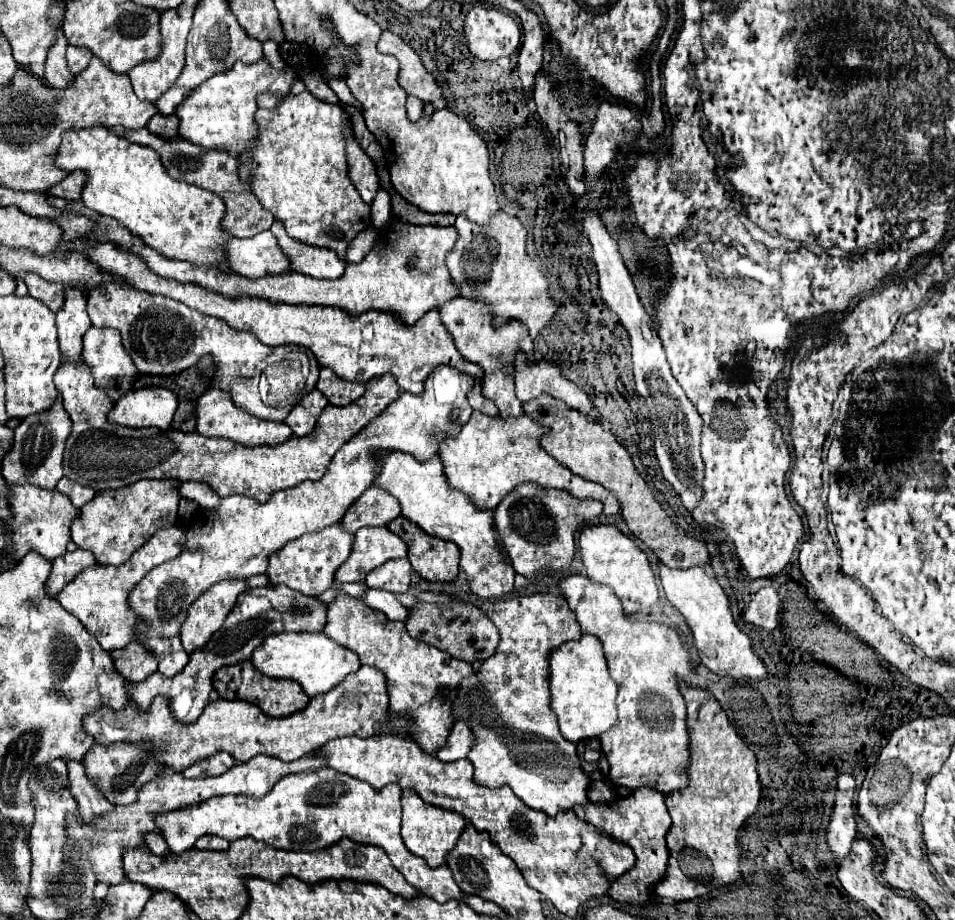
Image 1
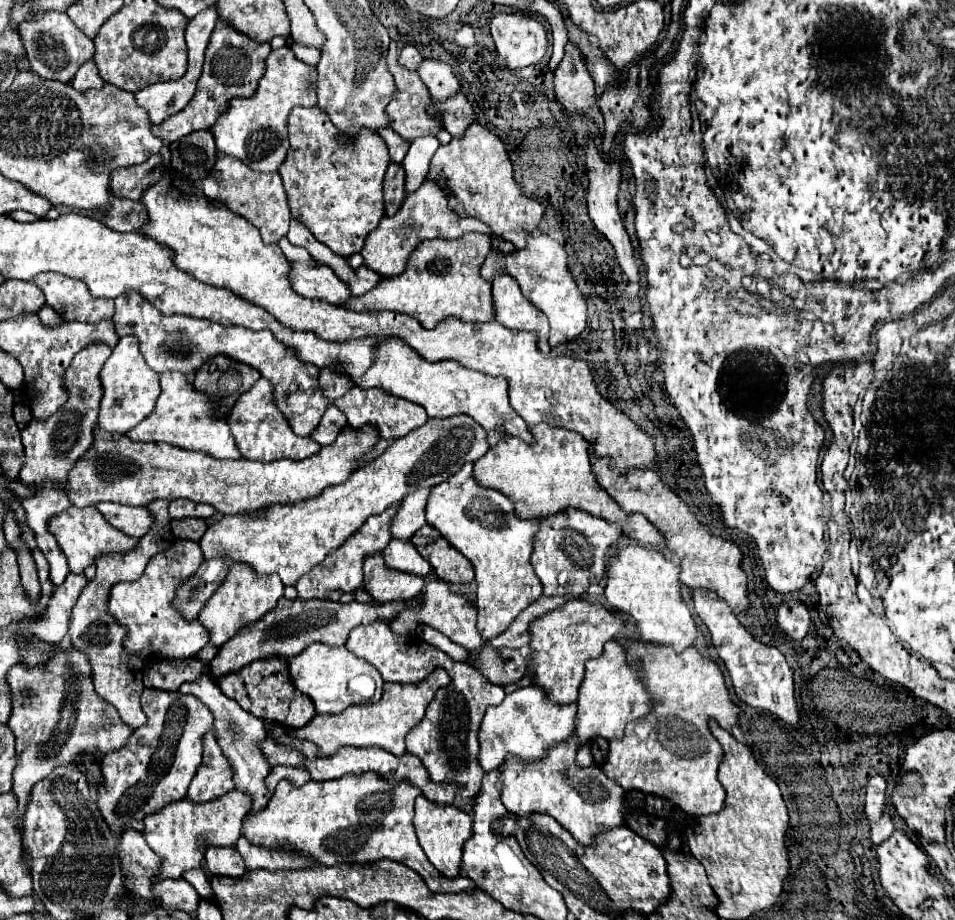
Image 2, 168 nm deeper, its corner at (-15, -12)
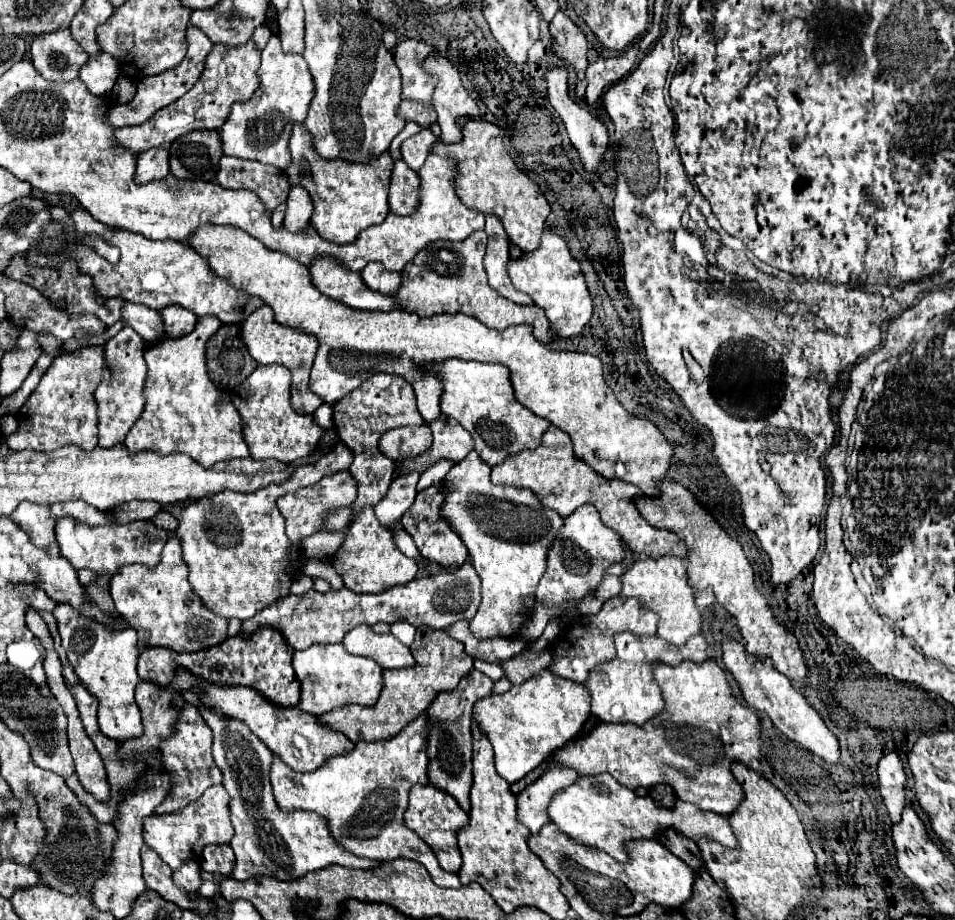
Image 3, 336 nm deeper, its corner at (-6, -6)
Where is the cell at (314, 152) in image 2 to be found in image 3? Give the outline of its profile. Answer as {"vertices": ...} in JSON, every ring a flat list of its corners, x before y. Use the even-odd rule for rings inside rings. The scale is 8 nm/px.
{"vertices":[[294,125,290,137,290,151,292,151,292,163,286,169,286,175,292,185,300,185,308,189,314,201,312,225,326,241,338,245,354,243,360,231,372,225,380,225,390,213,388,187,390,187,390,171,394,167,394,159,388,153,380,155,380,159,372,159,368,165,348,163,342,159,326,161,320,155,316,155,316,151,312,149,312,137,304,129,304,125],[302,161,310,163,312,169,310,177,300,177]]}

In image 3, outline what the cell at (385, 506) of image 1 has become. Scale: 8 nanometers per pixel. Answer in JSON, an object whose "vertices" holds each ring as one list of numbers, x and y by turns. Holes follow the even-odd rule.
{"vertices":[[440,459,438,463,430,465,422,473,422,477,418,481,418,491,422,491,422,489,426,489,426,487,430,487,430,485,434,485,438,481,442,481,446,477,446,473,450,471,450,467,454,467,454,461,450,461,450,459]]}

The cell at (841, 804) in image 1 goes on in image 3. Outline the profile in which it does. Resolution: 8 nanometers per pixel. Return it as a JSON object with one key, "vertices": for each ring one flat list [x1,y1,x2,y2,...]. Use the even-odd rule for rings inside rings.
{"vertices":[[888,753,878,763,878,779,880,779,880,795,884,797,884,805,892,823,902,819,902,809,906,803,908,791,908,773,902,765,900,753]]}

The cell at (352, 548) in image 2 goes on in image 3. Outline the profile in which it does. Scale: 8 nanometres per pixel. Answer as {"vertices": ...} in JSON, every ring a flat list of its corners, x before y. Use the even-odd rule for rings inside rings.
{"vertices":[[410,471,410,473,402,473,394,477,388,489,388,495,374,507,376,517,384,527,388,527,394,521,400,521,400,517,410,509,416,497,418,479,420,479,418,471]]}

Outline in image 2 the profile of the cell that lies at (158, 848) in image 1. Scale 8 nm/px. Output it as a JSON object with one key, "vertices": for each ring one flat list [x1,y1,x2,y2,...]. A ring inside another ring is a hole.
{"vertices":[[189,869,189,871,183,873,183,879,189,881,203,899,207,899,211,895,209,893,211,889,209,889,209,881,207,881,207,873,203,869]]}

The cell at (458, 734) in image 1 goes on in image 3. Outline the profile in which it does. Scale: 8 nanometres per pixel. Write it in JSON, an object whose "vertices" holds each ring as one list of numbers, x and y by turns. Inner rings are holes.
{"vertices":[[542,671,536,677,528,679,526,683,514,685,508,693,478,699,474,705,474,719,478,721,480,729,488,735,494,747,496,769,500,777,504,777,508,783,520,781,524,775,536,769,550,753,566,745,582,729,588,717,590,717,590,691,586,691,586,685,562,679,560,675,554,675,552,671]]}

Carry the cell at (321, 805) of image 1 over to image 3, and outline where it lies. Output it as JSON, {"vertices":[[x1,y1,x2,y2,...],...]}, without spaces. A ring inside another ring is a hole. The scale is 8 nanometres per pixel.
{"vertices":[[426,711,410,721,398,735,386,741,358,741,352,751,330,757,322,767,310,773,296,773,286,763,272,757,270,781,276,803,282,811,314,811,328,821,334,839,354,855,394,861,412,859,426,867,432,881,440,887,460,887,456,873,440,867,434,851,404,825,404,811,408,807,408,791,412,785,428,783,428,731,432,723]]}

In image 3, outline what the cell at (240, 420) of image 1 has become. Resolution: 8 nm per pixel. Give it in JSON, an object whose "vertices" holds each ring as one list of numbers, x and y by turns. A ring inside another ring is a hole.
{"vertices":[[258,365,250,379,242,381,234,393,232,403,242,413,244,437,254,459,276,459,292,463,314,453,324,429,314,423,312,415,300,415,290,405,290,371,282,365]]}

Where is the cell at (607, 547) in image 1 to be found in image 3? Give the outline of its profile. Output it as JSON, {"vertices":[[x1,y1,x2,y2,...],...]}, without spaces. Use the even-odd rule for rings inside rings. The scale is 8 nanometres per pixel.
{"vertices":[[660,557,660,559,644,559,634,563,622,575,622,597,638,597,646,607,654,609,660,615,658,635,670,641,676,647,686,645,692,635,698,635,702,629,702,615,694,601,694,589,688,585,686,561,678,557]]}

